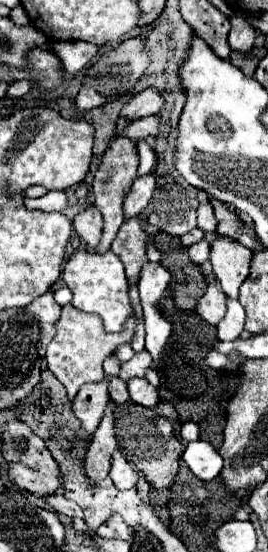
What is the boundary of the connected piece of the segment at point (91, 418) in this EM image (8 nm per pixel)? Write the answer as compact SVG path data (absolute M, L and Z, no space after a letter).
M107 379L99 383L87 383L79 389L77 397L73 399L73 411L77 419L81 421L79 429L79 441L87 443L91 435L95 433L99 421L103 419L103 413L109 405L109 393L107 393Z

